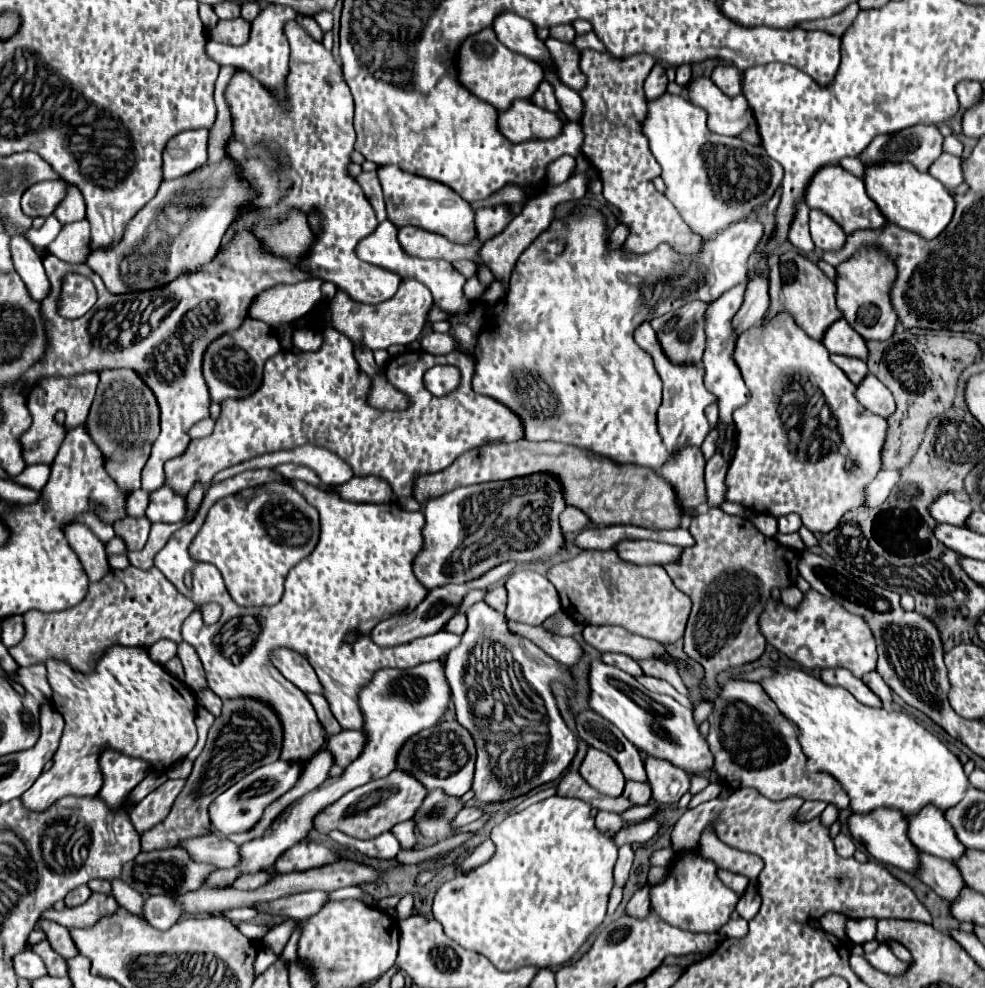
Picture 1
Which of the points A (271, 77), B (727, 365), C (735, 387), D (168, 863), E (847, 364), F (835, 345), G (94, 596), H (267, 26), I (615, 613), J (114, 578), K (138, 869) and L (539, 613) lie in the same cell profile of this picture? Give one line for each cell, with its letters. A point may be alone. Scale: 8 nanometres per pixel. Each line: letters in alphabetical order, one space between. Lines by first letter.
A H
B C
D K
E
F
G J
I
L

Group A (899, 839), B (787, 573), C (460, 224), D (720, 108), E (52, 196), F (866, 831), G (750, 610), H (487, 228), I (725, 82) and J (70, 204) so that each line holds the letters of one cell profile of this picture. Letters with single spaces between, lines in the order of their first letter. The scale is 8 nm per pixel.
A F
B G
C
D
E
H
I
J

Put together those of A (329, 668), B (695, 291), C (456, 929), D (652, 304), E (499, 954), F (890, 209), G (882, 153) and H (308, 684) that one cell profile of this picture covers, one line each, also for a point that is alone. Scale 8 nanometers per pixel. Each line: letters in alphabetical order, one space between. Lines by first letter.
A
B D
C E
F
G
H

